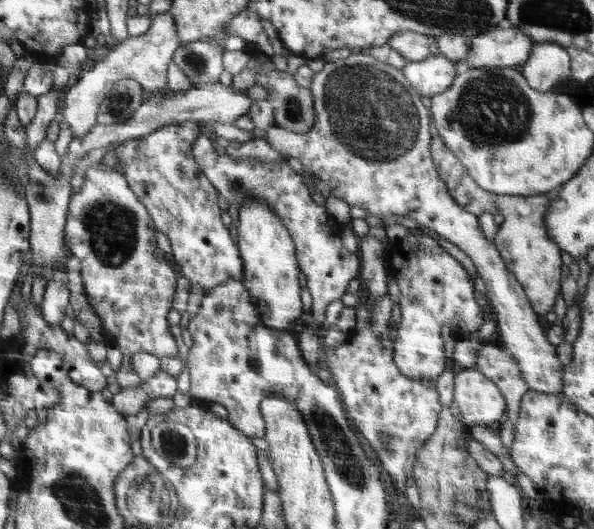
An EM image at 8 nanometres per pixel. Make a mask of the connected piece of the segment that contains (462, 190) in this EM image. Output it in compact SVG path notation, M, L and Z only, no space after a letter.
M441 137L431 139L430 151L438 179L446 184L447 192L456 204L477 216L482 213L504 216L504 221L499 225L493 241L500 257L504 260L504 265L524 288L532 309L538 315L546 315L549 311L553 311L554 302L561 291L561 283L566 273L560 258L560 248L548 237L544 223L544 216L551 209L554 193L520 196L486 191L467 174L465 167L445 146Z

